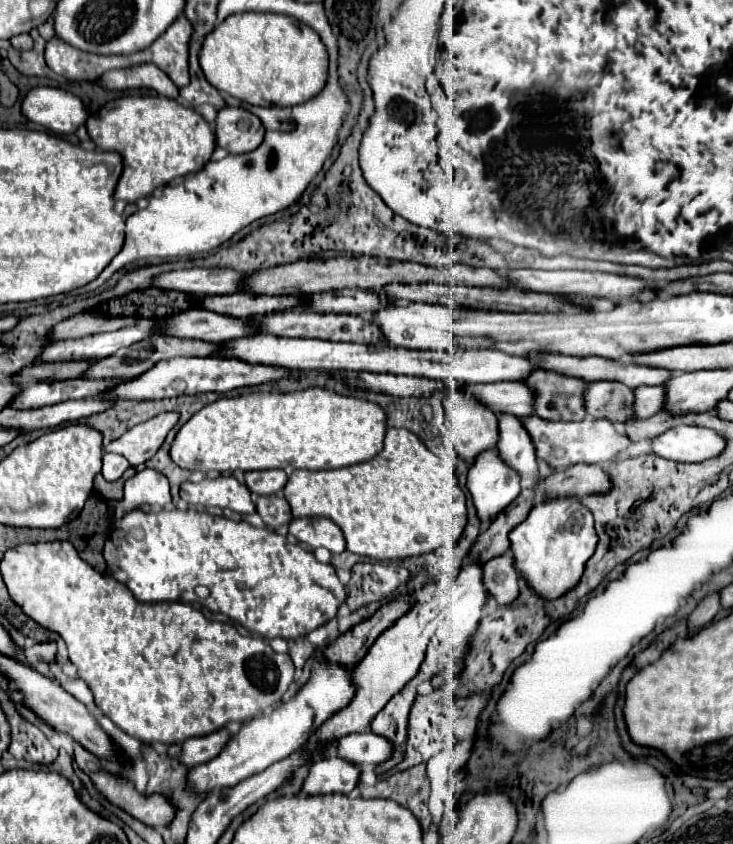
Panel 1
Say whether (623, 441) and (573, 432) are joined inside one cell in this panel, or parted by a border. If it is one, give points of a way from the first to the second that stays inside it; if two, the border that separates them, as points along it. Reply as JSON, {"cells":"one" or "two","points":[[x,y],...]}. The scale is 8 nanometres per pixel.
{"cells":"one","points":[[598,442]]}

